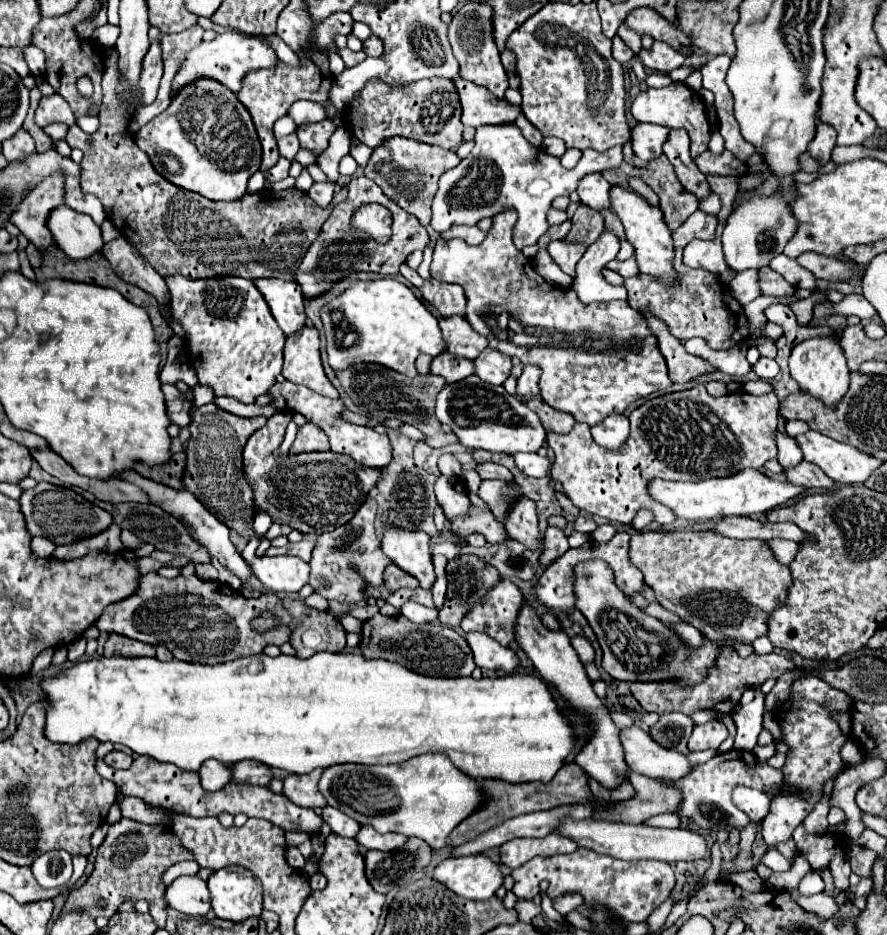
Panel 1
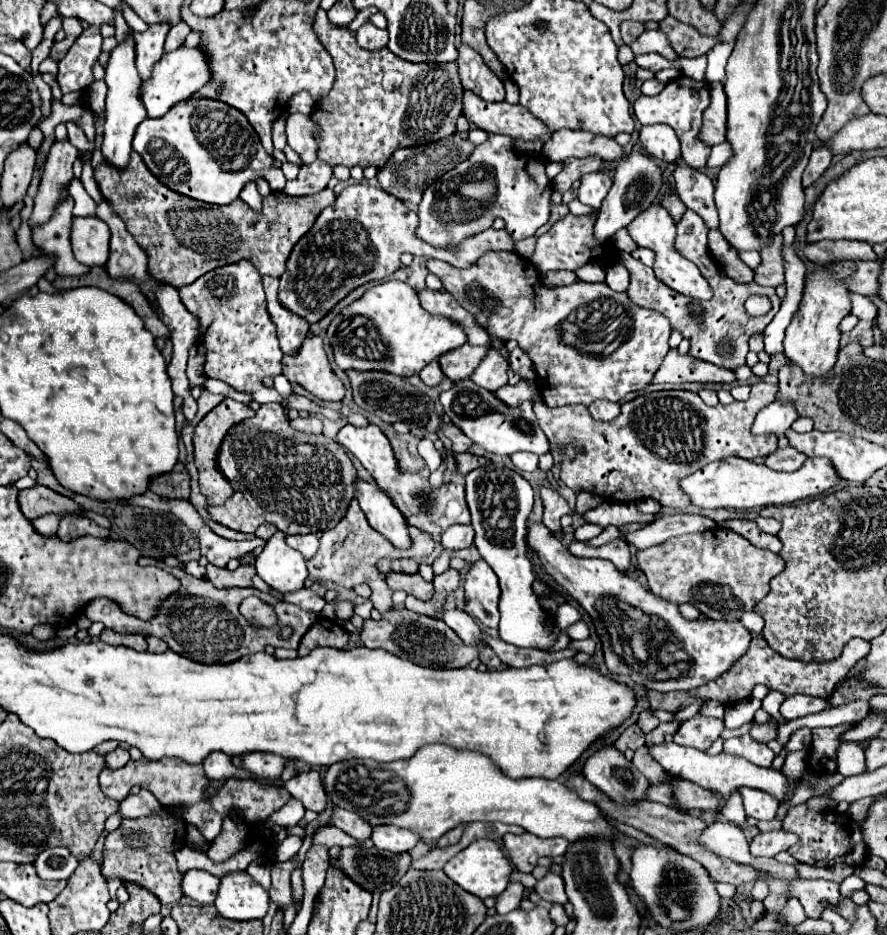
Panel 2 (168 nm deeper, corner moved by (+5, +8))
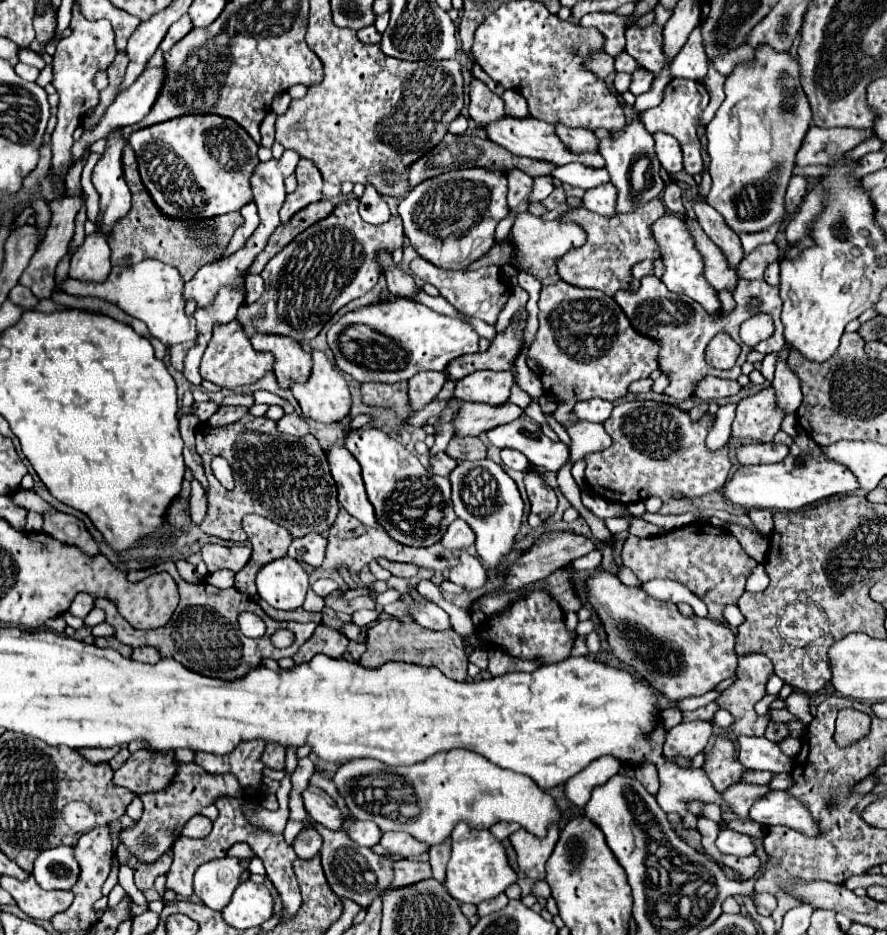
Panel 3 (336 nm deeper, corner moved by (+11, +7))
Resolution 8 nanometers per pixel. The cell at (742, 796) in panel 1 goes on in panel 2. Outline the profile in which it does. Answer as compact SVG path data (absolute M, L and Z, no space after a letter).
M740 787L738 789L746 815L748 817L756 817L756 819L774 819L776 817L776 809L778 809L778 801L774 797L770 797L764 791L758 789L748 789L748 787Z

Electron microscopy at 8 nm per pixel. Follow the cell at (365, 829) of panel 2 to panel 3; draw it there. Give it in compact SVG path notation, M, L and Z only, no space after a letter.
M354 822L348 830L348 836L360 844L360 846L366 846L366 848L372 848L380 842L382 838L382 832L378 830L378 826L374 822Z

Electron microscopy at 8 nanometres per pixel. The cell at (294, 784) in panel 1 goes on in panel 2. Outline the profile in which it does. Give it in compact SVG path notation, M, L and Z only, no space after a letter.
M314 769L308 771L300 771L296 777L292 777L290 781L284 783L284 789L298 801L302 801L302 805L306 809L312 809L316 813L324 811L326 807L326 793L322 787L322 779L320 773Z

